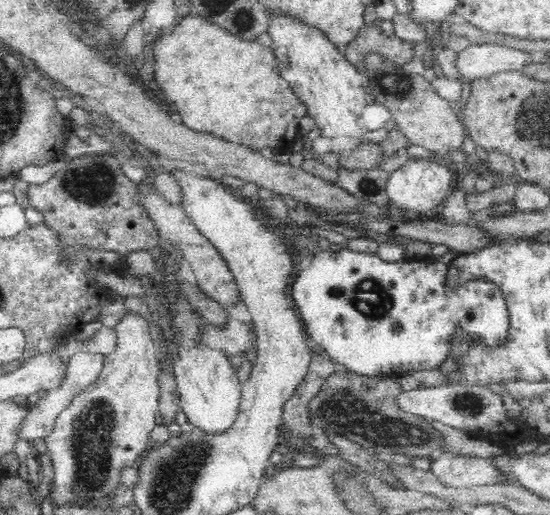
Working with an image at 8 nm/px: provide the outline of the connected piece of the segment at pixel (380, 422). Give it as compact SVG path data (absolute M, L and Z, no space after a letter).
M340 367L325 380L319 394L311 400L311 422L318 431L328 430L346 436L379 456L388 458L402 454L409 460L434 458L444 450L444 436L428 419L398 407L397 397L402 392L394 376L369 377Z

